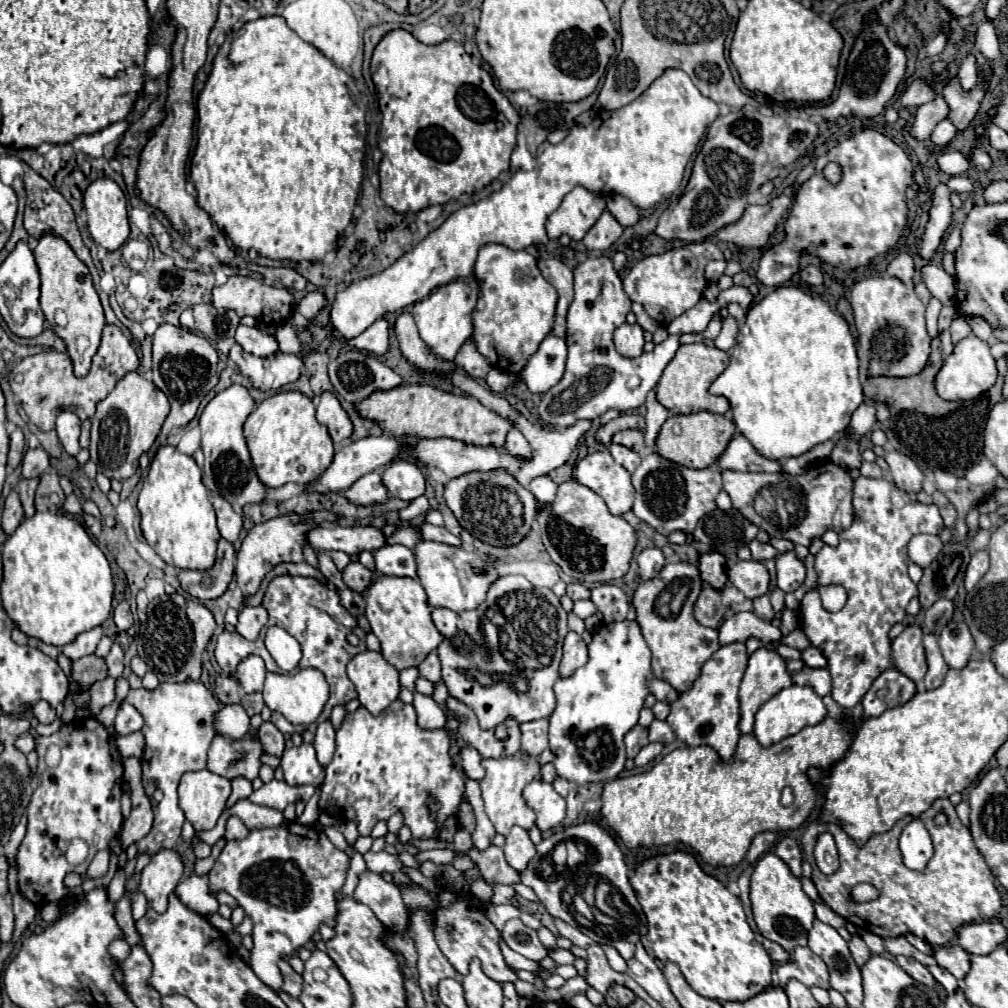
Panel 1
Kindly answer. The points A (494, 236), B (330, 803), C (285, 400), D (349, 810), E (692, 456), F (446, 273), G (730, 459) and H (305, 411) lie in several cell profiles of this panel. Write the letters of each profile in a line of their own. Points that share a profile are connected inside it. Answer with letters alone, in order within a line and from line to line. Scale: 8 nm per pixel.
A F
B D
C H
E
G

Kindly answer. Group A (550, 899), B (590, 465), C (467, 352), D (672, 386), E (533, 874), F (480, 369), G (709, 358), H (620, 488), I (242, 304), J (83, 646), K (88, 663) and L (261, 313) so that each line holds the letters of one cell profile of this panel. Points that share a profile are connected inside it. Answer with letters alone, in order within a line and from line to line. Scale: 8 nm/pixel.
A E
B H
C F
D G
I L
J
K

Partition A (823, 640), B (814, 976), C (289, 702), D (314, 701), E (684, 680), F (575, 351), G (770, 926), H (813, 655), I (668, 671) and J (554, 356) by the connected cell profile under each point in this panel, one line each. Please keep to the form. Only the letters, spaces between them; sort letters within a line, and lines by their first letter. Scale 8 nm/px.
A
B
C D
E I
F
G
H
J

